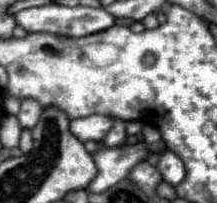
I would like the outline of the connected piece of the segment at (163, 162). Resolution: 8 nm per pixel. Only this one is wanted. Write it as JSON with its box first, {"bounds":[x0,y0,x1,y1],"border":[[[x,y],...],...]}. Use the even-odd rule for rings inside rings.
{"bounds":[157,149,185,185],"border":[[[169,149],[161,151],[159,153],[159,163],[157,163],[157,171],[161,173],[161,177],[171,183],[171,185],[177,185],[183,181],[185,177],[185,167],[183,167],[183,161]]]}

